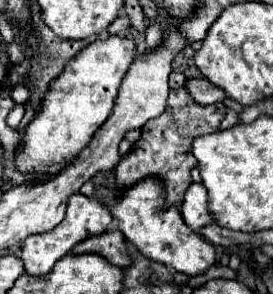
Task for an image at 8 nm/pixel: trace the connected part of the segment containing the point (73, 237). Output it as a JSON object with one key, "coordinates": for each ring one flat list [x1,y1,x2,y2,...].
{"coordinates":[[75,193,71,199,69,199,69,207,67,207,67,215,65,219,53,229,53,231,47,231,47,233,39,233,39,235,31,235,23,241,21,245,21,259,25,263,25,271,29,275,47,275,53,265,71,251,71,247,91,235,101,235,109,229,113,217,109,213,109,209,95,197,87,197,83,193]]}

